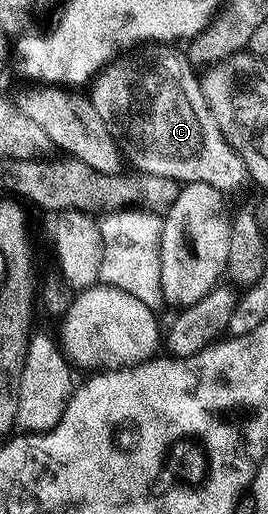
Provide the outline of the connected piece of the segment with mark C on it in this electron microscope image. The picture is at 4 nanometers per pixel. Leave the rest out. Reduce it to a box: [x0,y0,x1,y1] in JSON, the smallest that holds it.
[91,48,250,191]

